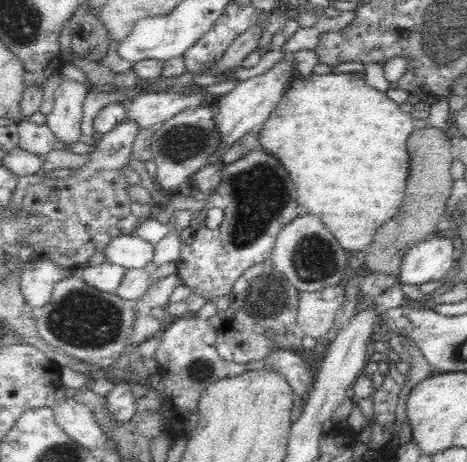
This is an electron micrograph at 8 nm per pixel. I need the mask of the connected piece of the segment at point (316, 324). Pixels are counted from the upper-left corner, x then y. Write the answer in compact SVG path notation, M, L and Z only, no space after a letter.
M343 285L325 287L317 292L300 293L297 325L305 336L321 339L329 333L345 293Z

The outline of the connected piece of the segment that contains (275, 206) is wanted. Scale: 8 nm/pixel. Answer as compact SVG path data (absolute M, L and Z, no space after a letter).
M262 146L224 165L220 183L208 194L203 208L203 213L212 208L222 209L224 220L220 228L210 230L206 227L203 214L200 228L194 232L192 242L180 246L175 263L181 283L190 288L192 293L204 296L207 300L217 300L222 295L228 295L248 266L271 257L278 232L301 211L297 201L296 185L288 171L282 167L276 155Z

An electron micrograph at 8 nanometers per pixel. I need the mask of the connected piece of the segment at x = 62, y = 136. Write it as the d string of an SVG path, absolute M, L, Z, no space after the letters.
M65 80L54 93L54 105L45 116L45 124L55 134L55 138L65 145L87 140L80 129L82 104L89 92L87 85Z

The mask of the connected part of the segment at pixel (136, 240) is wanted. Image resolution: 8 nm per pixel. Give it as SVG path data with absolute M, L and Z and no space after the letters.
M136 234L122 235L112 240L103 250L112 264L129 268L150 267L154 245Z

